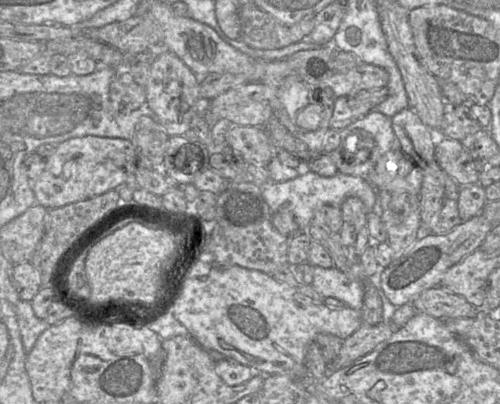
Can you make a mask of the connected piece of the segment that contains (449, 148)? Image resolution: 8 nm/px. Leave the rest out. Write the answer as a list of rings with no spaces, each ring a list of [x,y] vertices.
[[[439,136],[435,144],[435,159],[444,173],[460,186],[478,183],[477,166],[460,141]]]

